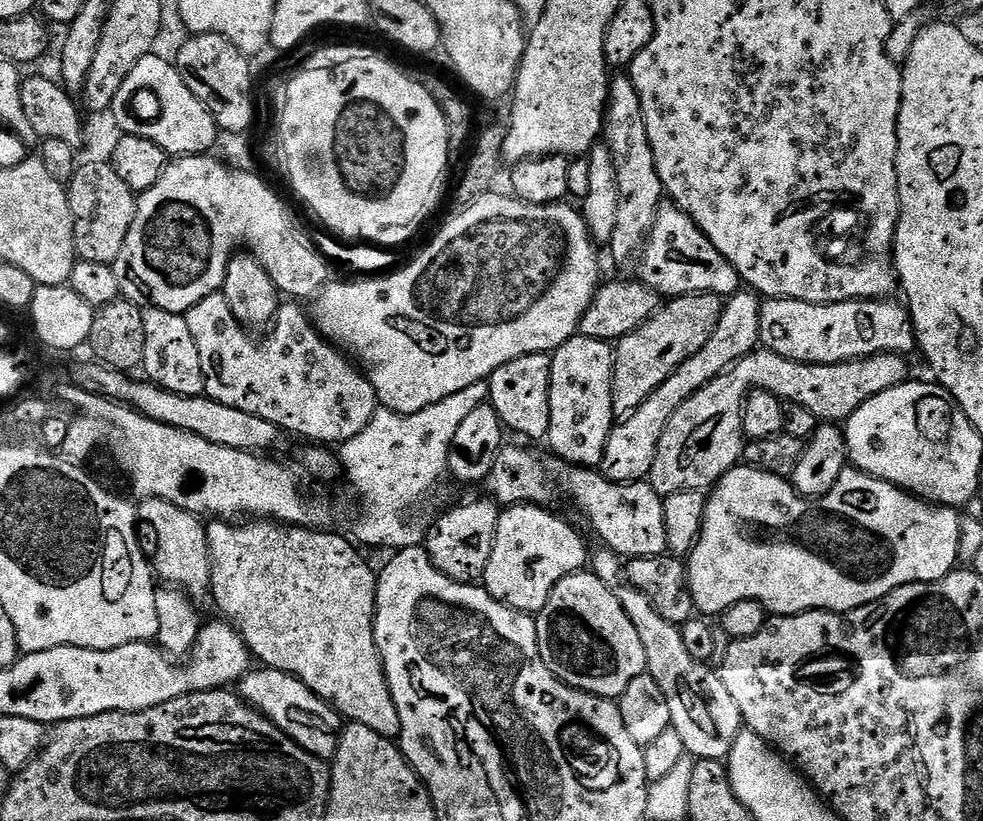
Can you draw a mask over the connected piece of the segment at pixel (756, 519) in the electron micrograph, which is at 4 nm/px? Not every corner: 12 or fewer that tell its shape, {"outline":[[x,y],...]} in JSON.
{"outline":[[845,467],[731,468],[697,613],[848,612],[957,567],[961,513]]}

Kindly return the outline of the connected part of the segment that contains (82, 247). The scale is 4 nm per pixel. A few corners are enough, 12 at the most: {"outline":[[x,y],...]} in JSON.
{"outline":[[107,159],[66,191],[77,257],[115,264],[137,193]]}

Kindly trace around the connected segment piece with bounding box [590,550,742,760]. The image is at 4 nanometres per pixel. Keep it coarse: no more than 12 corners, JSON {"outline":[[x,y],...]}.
{"outline":[[615,552],[590,568],[646,646],[647,675],[685,753],[727,758],[742,730],[734,698],[679,627],[622,582]]}

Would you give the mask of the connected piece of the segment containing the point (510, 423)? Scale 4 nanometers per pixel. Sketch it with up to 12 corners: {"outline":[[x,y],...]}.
{"outline":[[551,355],[514,358],[488,377],[509,433],[550,430]]}

